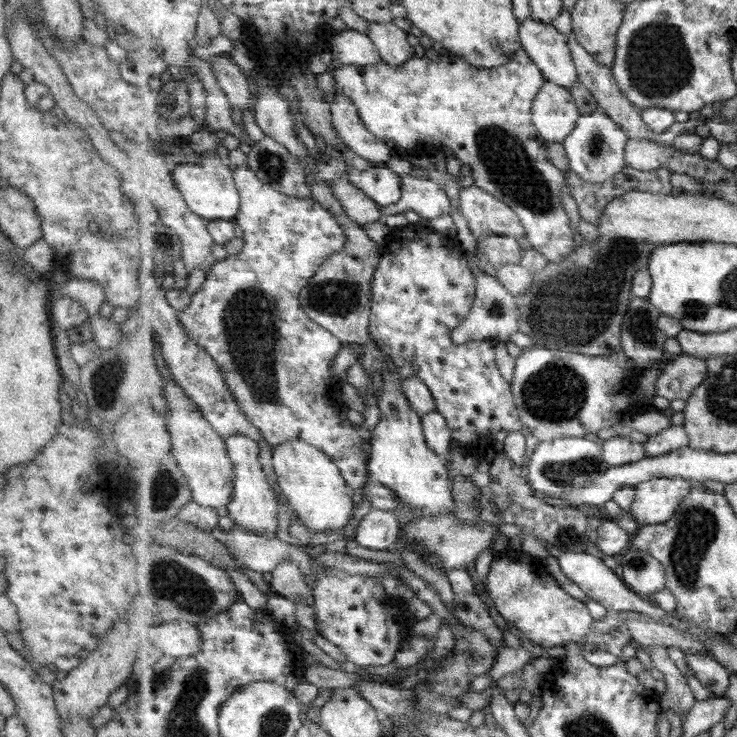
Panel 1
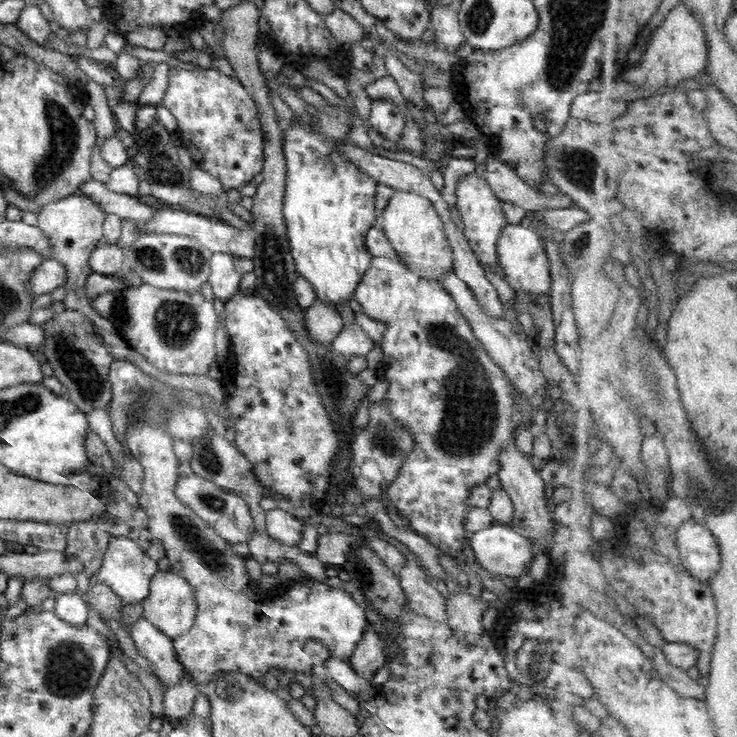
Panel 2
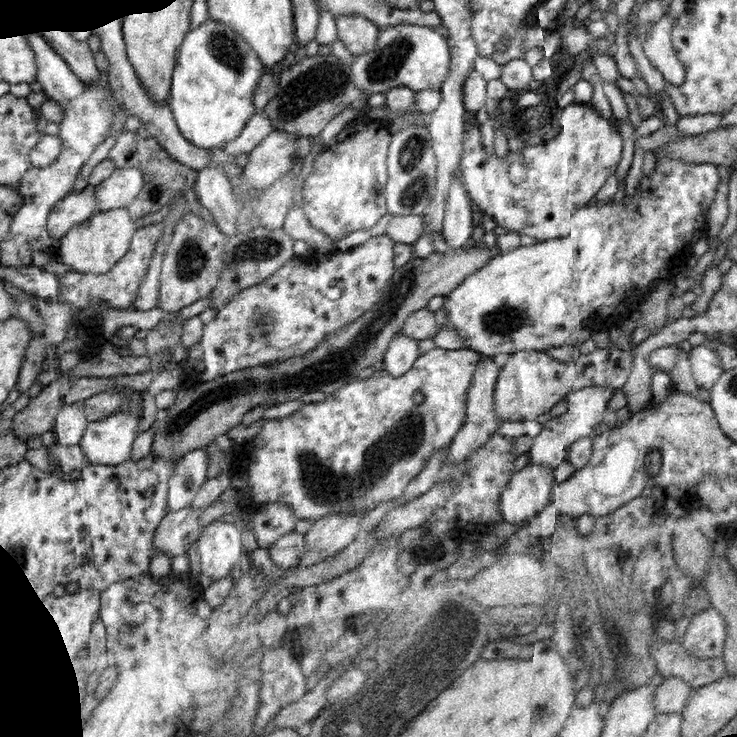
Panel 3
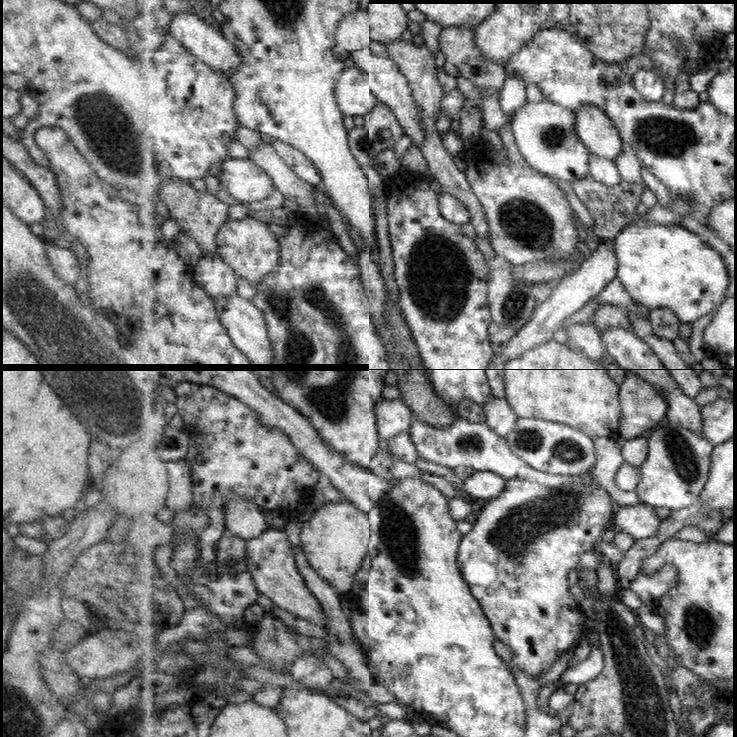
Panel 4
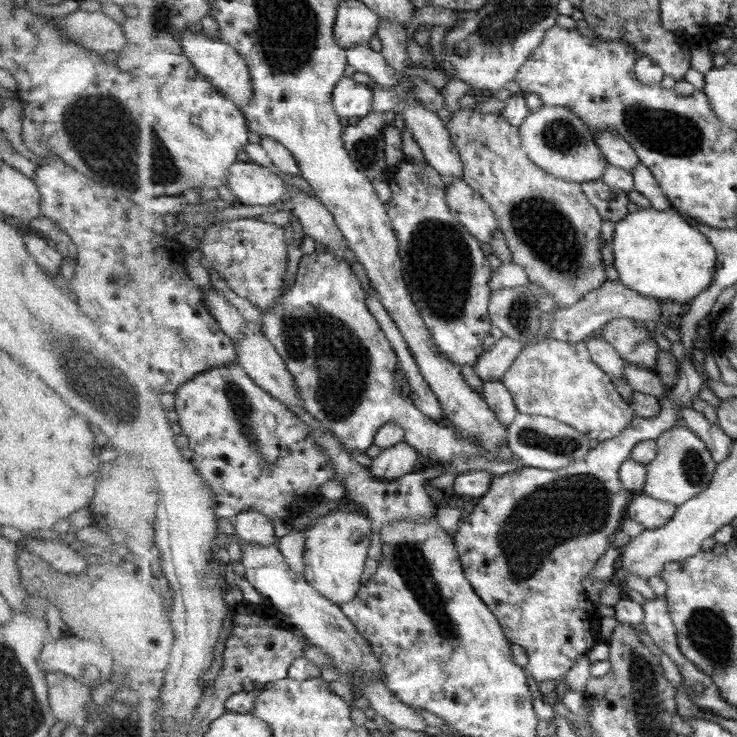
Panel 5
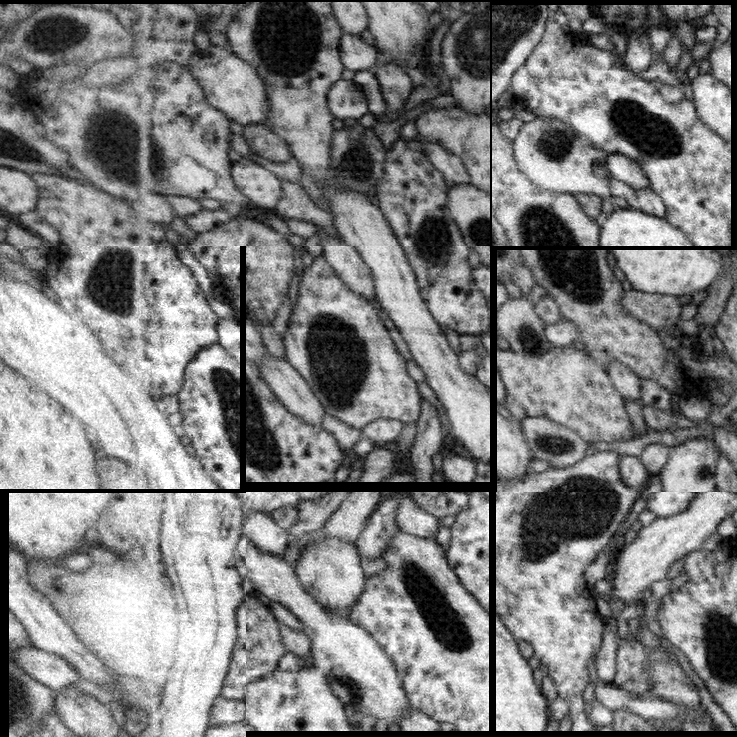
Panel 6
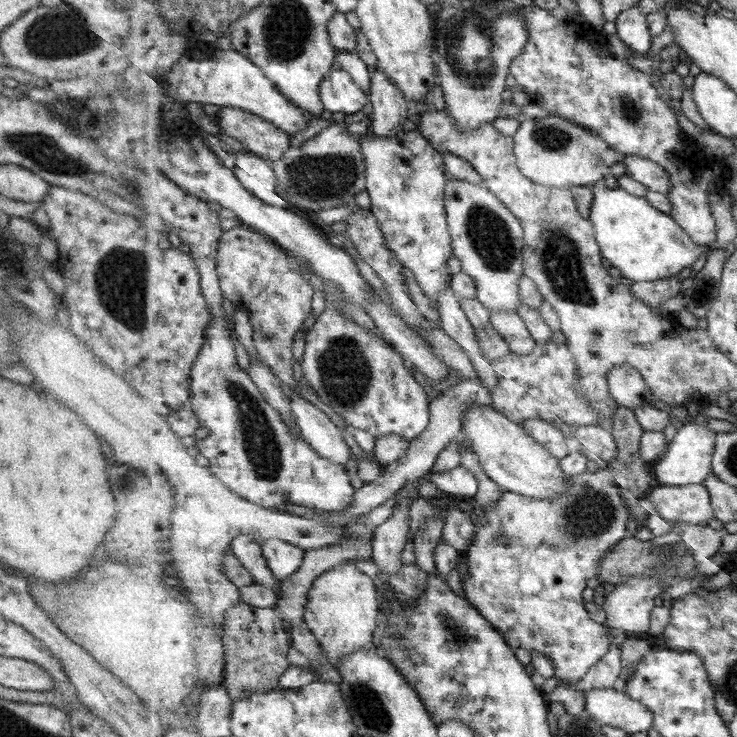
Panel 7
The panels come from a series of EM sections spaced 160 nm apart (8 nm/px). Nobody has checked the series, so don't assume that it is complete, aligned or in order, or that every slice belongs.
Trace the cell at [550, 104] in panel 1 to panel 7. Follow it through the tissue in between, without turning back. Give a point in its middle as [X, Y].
[551, 151]

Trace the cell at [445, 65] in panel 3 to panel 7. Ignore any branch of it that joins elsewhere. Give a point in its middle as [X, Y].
[690, 461]

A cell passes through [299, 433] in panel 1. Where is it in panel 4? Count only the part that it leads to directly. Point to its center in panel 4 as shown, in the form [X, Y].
[335, 356]

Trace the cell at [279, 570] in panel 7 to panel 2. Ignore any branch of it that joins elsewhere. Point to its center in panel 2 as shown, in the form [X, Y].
[521, 257]

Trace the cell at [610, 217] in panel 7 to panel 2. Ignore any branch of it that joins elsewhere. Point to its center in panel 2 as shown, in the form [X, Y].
[25, 427]

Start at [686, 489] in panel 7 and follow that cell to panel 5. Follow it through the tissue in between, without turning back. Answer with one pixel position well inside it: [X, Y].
[652, 513]

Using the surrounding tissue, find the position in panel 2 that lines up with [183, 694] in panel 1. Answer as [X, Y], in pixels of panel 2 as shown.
[570, 53]

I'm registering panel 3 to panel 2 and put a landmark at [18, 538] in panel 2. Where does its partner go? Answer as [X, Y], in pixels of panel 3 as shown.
[115, 77]

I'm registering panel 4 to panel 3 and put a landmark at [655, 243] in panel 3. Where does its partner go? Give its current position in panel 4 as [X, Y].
[422, 673]

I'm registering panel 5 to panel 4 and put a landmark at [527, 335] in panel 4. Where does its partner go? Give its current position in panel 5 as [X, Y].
[531, 331]

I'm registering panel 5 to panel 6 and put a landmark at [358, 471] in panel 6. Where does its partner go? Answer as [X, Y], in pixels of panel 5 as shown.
[360, 480]

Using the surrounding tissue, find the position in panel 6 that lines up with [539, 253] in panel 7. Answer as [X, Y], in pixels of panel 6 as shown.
[551, 263]

